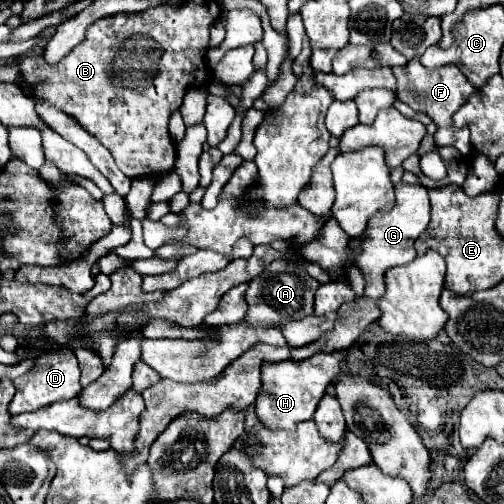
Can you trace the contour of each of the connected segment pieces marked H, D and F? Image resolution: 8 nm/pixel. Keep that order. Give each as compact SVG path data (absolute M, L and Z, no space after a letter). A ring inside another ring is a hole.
M322 352L300 362L292 362L292 360L262 362L262 384L254 400L254 408L260 424L270 430L282 430L282 428L294 428L298 422L308 420L308 414L314 414L316 404L326 392L326 386L332 384L332 380L340 372L342 360L344 360L342 352L334 352L334 354Z
M58 348L50 354L46 354L40 364L30 370L26 376L20 376L13 380L16 394L10 402L10 414L22 414L22 412L34 412L42 406L60 402L60 400L72 400L78 396L82 390L80 386L80 370L78 370L78 360L70 348Z
M414 58L414 60L408 60L406 66L394 66L394 76L398 80L398 88L396 88L398 100L406 102L416 112L424 112L438 126L438 130L434 132L434 144L436 146L452 146L458 152L462 152L464 156L468 156L472 152L470 130L468 128L454 128L452 116L478 90L472 88L472 84L462 76L462 72L428 70L420 64L420 58Z

